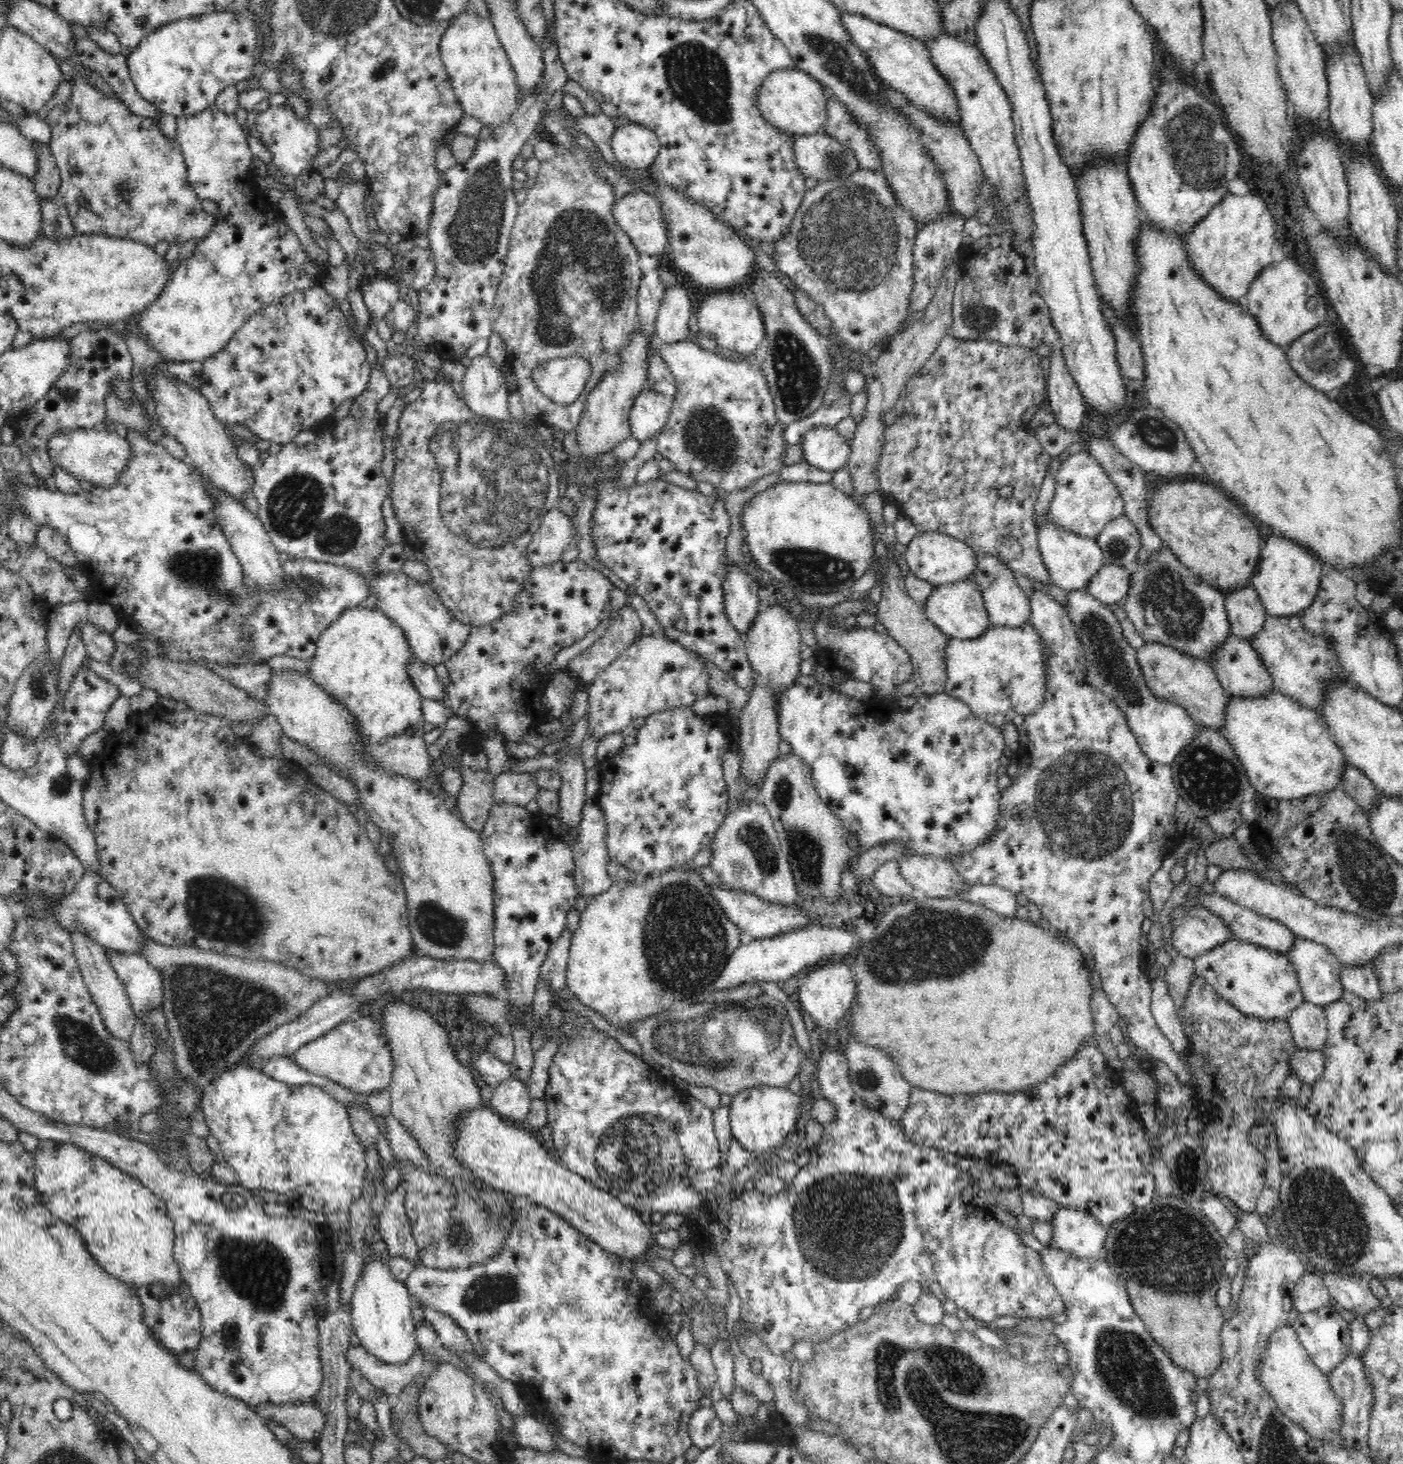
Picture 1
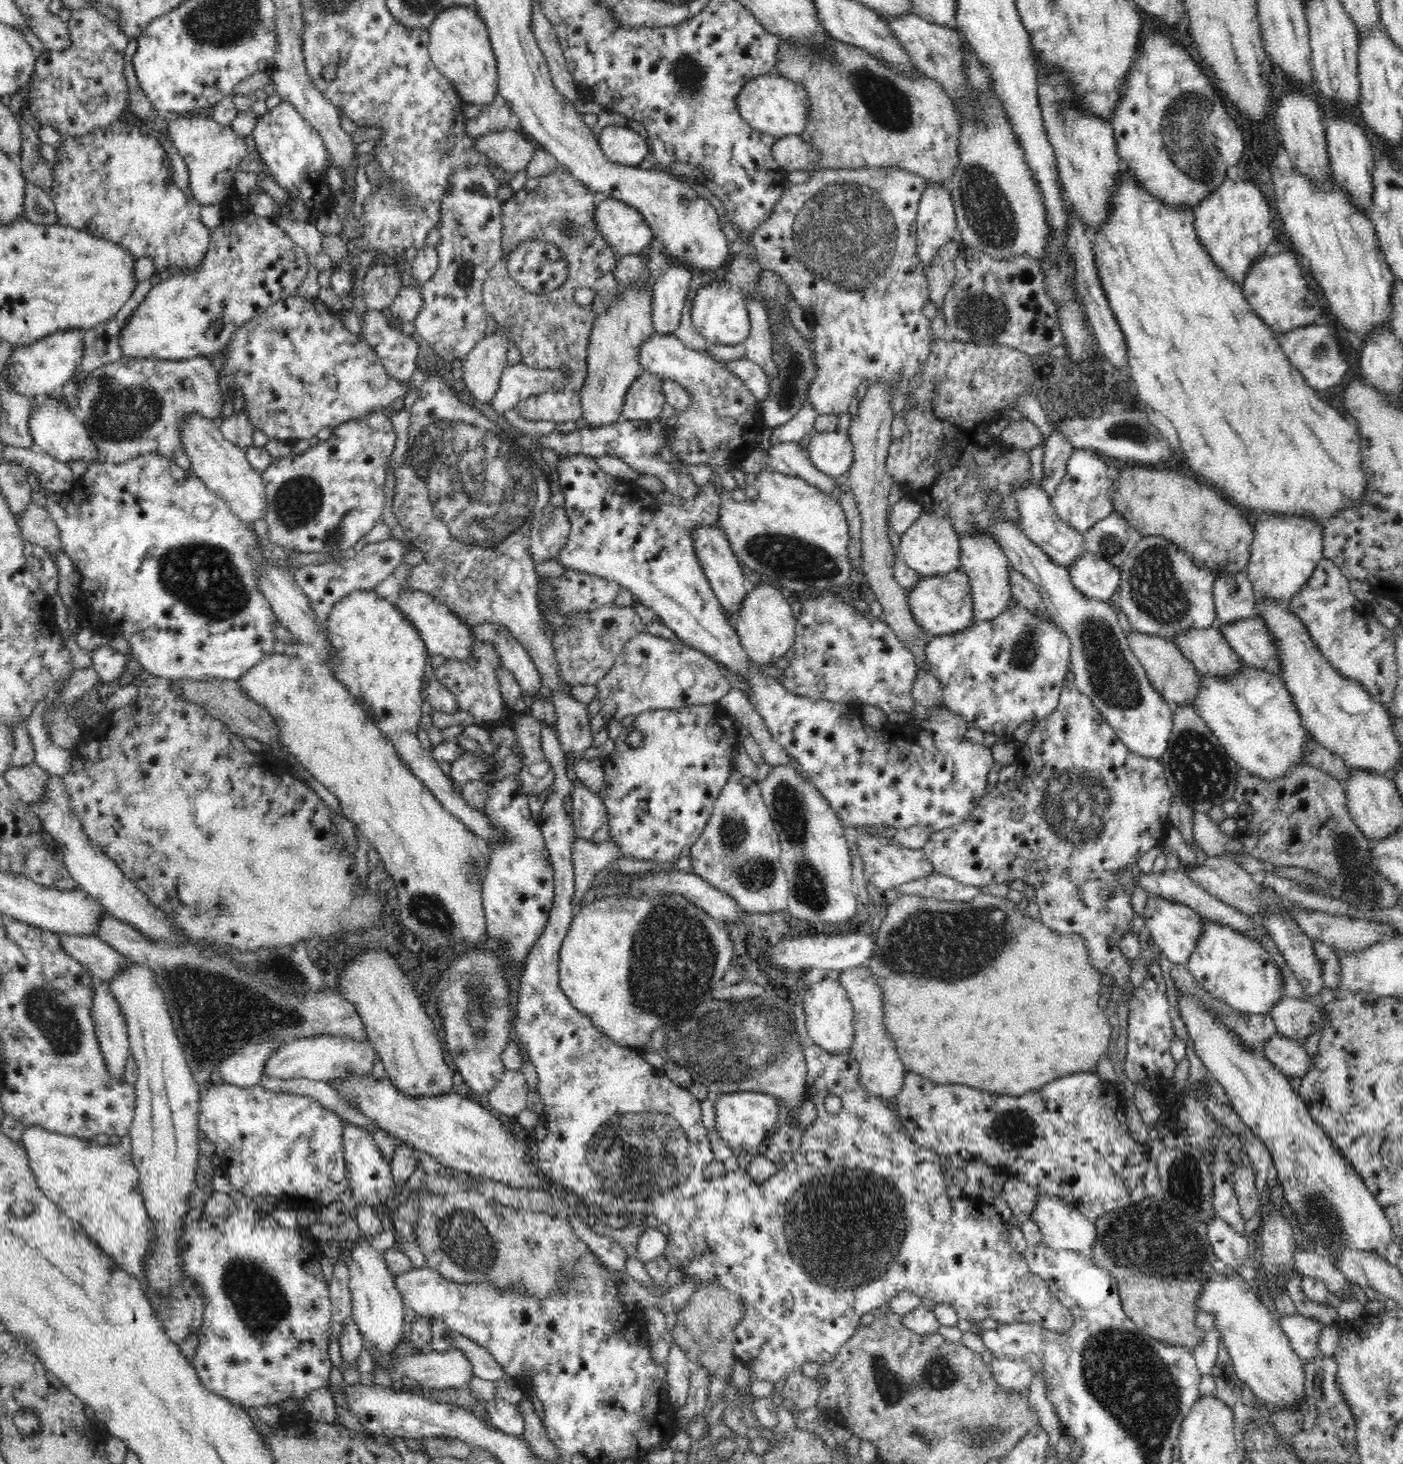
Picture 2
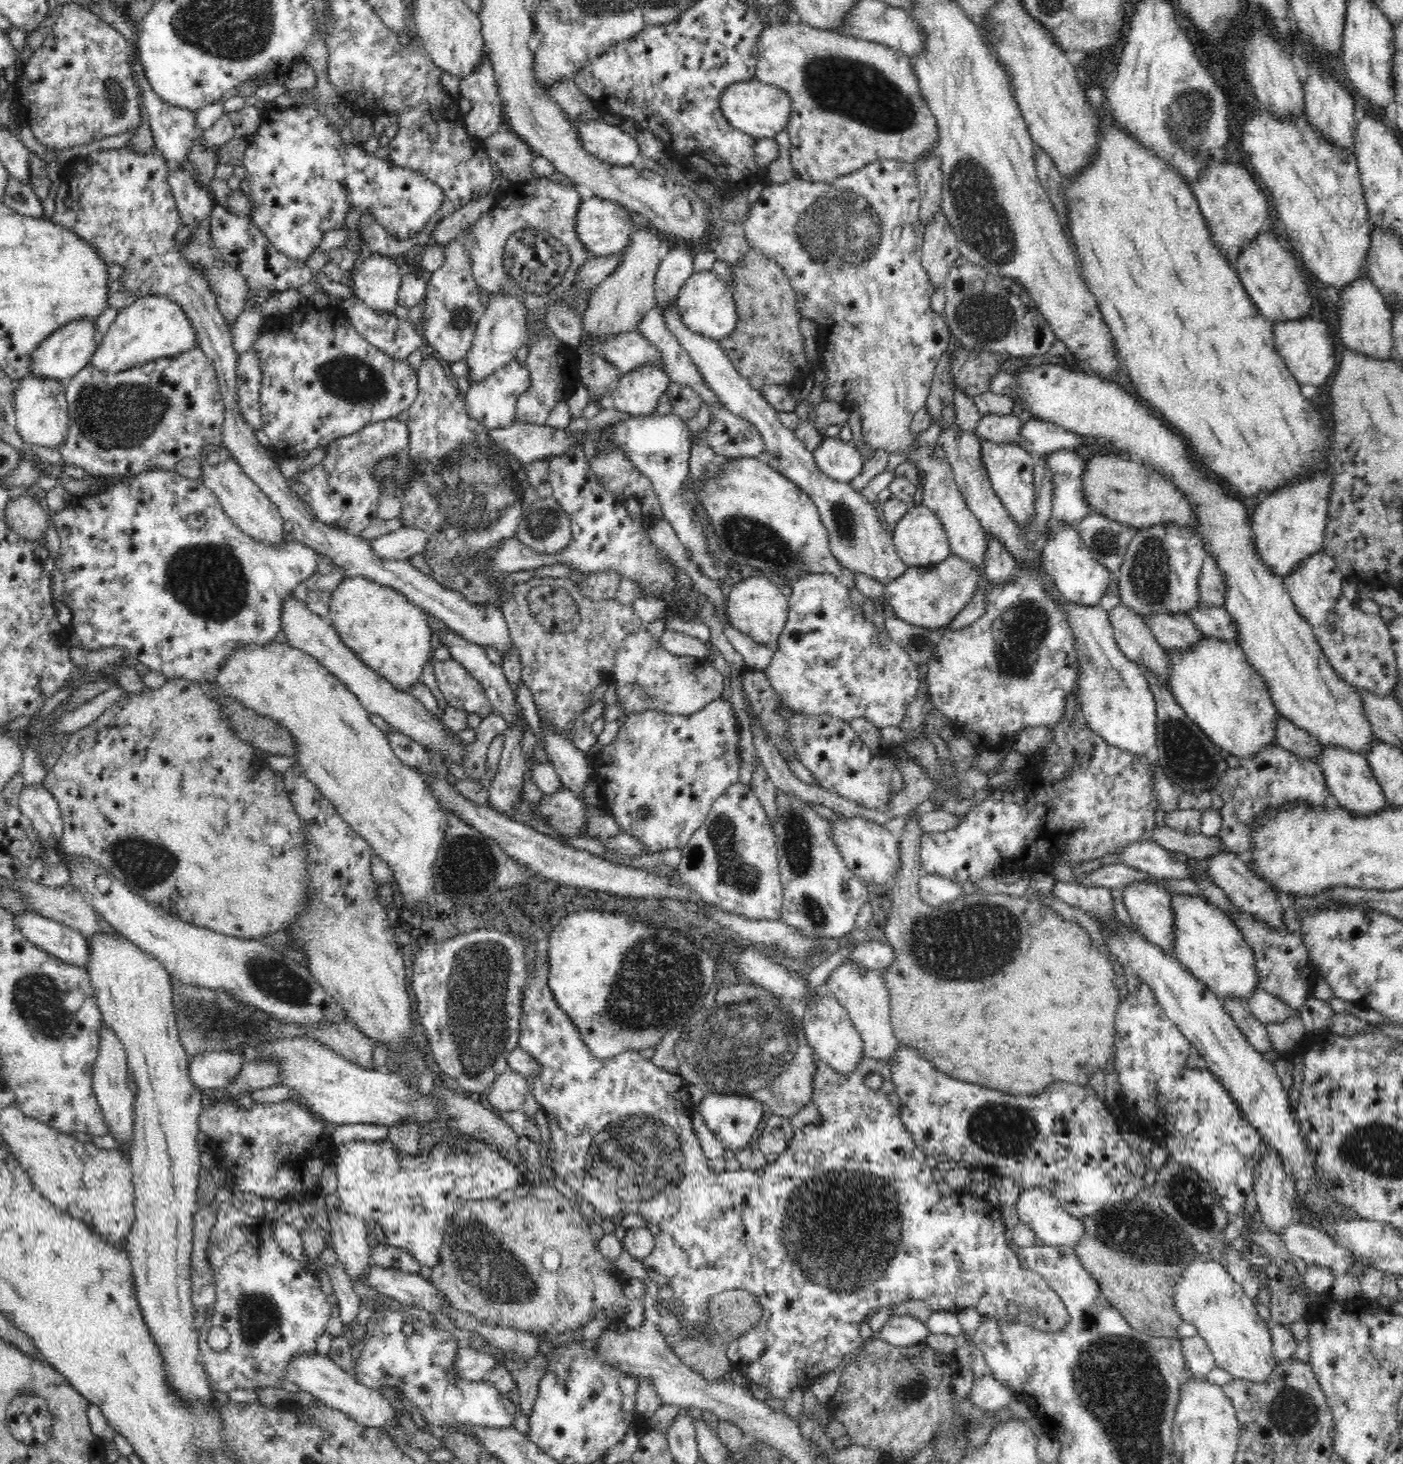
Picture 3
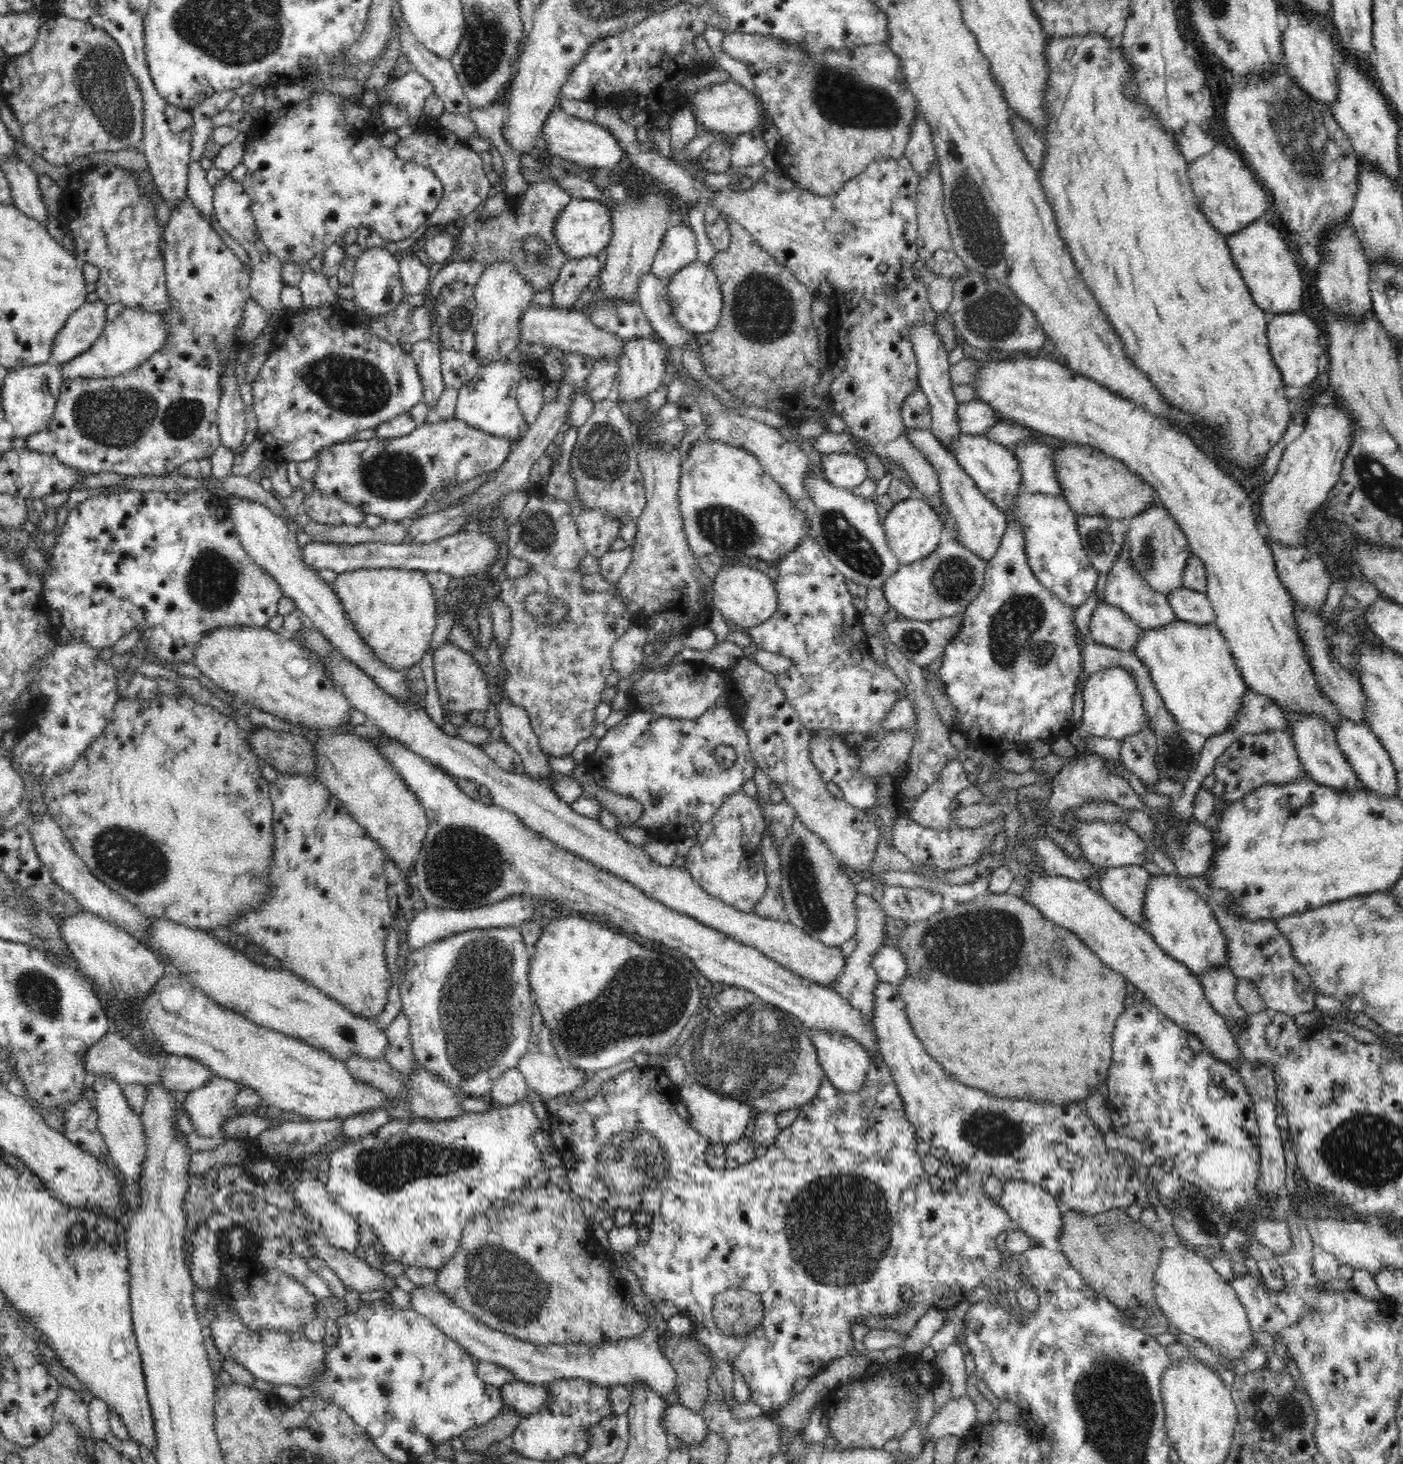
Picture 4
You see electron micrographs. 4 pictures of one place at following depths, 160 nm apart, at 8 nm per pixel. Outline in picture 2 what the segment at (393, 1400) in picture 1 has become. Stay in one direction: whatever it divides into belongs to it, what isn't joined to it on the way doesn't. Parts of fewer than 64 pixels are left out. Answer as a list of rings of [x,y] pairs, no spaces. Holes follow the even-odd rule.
[[[454,1347],[446,1352],[431,1351],[401,1360],[392,1359],[390,1368],[394,1388],[399,1388],[406,1376],[422,1385],[425,1393],[430,1389],[465,1387],[475,1377],[470,1359]]]

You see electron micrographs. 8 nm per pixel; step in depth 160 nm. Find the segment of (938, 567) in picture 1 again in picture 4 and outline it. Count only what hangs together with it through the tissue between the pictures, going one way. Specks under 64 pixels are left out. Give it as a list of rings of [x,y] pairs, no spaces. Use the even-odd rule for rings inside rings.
[[[912,495],[896,503],[884,518],[884,531],[891,551],[897,556],[901,565],[925,559],[943,539],[945,539],[944,522],[932,505],[920,496]]]

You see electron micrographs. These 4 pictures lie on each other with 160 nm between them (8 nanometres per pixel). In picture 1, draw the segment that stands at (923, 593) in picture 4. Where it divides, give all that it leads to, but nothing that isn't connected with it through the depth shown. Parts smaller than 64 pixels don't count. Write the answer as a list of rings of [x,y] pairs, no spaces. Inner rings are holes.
[[[972,578],[933,585],[932,592],[924,604],[924,610],[927,618],[946,636],[960,640],[974,639],[990,626],[982,593],[978,590],[977,583]]]

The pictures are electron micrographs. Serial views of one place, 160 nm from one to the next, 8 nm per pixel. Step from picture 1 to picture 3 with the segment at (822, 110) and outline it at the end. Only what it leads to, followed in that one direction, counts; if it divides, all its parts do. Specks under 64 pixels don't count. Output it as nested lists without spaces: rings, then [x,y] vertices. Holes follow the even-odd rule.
[[[757,79],[730,84],[719,96],[719,107],[724,118],[736,130],[756,139],[772,138],[787,128],[791,113],[790,97],[771,84],[762,84]]]

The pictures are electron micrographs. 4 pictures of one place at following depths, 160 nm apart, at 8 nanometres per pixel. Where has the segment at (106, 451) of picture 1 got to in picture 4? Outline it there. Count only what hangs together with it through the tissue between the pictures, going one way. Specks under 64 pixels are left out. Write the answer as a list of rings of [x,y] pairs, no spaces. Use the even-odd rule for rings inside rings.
[[[53,362],[35,364],[17,369],[8,369],[4,378],[4,386],[1,390],[1,403],[4,407],[5,420],[13,428],[13,438],[23,438],[35,432],[46,429],[50,420],[54,418],[54,410],[60,396],[60,386],[63,384],[63,377],[58,364]]]

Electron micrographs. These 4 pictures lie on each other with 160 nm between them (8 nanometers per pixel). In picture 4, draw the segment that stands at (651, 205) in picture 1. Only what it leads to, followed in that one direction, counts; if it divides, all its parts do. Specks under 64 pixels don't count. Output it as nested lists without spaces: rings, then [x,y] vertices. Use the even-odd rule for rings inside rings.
[[[571,198],[570,202],[558,213],[553,231],[559,247],[569,258],[596,257],[600,250],[606,250],[610,242],[609,208],[597,200]]]

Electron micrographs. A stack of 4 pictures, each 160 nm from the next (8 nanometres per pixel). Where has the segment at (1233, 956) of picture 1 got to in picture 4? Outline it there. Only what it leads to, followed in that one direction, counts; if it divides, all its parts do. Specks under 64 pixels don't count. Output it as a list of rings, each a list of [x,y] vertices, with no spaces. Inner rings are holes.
[[[1160,874],[1160,876],[1151,876],[1148,886],[1146,886],[1146,896],[1144,896],[1143,915],[1144,924],[1140,927],[1143,929],[1155,943],[1174,960],[1185,964],[1196,976],[1207,971],[1210,967],[1227,967],[1227,940],[1218,925],[1218,919],[1208,901],[1199,892],[1192,889],[1185,879],[1172,874]]]

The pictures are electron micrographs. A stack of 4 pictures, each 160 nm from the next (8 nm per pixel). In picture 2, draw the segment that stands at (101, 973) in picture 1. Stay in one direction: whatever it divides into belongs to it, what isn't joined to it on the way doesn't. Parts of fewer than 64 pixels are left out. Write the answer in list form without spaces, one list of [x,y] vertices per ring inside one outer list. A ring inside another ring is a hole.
[[[92,978],[95,1000],[91,1010],[96,1036],[112,1080],[120,1080],[129,1056],[129,1036],[120,1005],[112,997],[106,982]]]

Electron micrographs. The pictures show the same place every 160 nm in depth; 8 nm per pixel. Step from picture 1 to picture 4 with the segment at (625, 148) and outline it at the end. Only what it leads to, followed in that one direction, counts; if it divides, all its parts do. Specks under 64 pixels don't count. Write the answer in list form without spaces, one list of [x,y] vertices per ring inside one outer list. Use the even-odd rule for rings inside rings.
[[[558,107],[548,113],[546,120],[543,122],[541,134],[545,138],[549,157],[562,158],[566,162],[585,166],[586,169],[599,167],[604,170],[611,170],[618,166],[620,160],[624,158],[624,154],[626,156],[610,131],[595,122],[580,120]]]

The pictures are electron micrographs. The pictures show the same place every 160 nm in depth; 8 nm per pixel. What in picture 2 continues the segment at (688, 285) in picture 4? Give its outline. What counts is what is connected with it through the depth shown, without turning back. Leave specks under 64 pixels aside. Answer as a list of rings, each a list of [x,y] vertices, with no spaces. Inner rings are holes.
[[[712,279],[697,290],[690,309],[692,324],[709,343],[735,345],[746,340],[751,331],[751,320],[740,288]]]

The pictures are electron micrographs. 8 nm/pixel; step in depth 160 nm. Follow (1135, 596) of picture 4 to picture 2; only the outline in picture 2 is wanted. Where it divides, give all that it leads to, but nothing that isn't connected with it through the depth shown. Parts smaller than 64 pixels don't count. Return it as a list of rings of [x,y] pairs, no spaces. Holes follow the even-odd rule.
[[[1216,623],[1208,628],[1191,628],[1175,636],[1175,645],[1202,675],[1227,677],[1239,671],[1242,659],[1232,650]]]

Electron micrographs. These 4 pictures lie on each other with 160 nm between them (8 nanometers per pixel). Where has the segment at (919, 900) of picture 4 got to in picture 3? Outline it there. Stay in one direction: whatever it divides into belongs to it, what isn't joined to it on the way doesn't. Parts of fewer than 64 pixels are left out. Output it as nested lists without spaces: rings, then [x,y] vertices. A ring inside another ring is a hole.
[[[926,874],[917,885],[920,899],[928,906],[938,908],[965,895],[962,887],[952,880]]]

